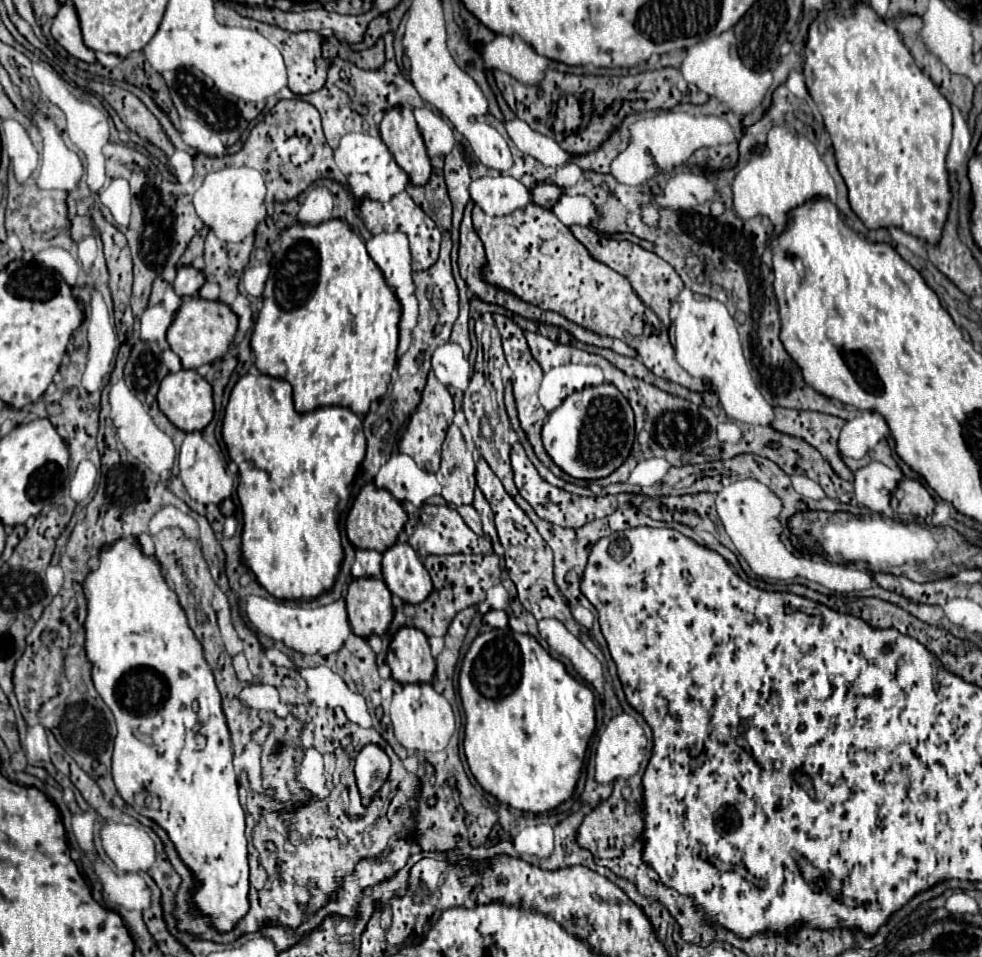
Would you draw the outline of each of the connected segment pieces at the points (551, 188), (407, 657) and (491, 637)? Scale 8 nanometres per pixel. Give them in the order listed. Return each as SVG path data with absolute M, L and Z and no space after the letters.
M537 183L533 189L531 189L531 195L533 195L533 203L539 205L539 207L545 207L545 209L551 209L555 205L555 201L561 197L561 189L553 183Z
M401 627L389 643L387 665L399 683L429 683L435 673L435 659L427 635L415 627Z
M491 629L487 633L481 633L475 637L475 641L471 643L467 655L463 657L461 663L461 671L459 671L459 693L461 693L461 703L465 709L465 757L469 763L469 769L473 773L473 777L477 779L477 783L491 793L493 797L497 797L501 803L507 803L515 809L521 811L529 811L529 813L543 813L549 811L557 805L561 805L563 801L567 801L573 795L573 789L577 785L581 767L583 767L583 759L585 759L585 751L589 745L589 739L595 731L595 705L593 705L593 693L587 685L579 683L575 677L569 675L569 671L565 669L565 665L559 659L553 659L539 643L535 637L525 635L525 633L515 633L511 629Z

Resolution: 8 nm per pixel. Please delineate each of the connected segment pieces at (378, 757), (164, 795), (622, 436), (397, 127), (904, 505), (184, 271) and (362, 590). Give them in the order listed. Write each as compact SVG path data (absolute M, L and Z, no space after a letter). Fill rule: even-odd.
M367 745L355 759L355 777L357 777L357 787L361 793L361 801L367 807L373 803L373 795L381 789L381 783L389 777L389 757L387 753L377 747L377 745Z
M115 539L101 547L99 567L87 573L83 589L87 597L85 653L91 663L91 679L117 721L111 765L115 787L127 805L167 831L181 861L193 873L197 887L191 891L189 911L205 915L217 933L229 933L249 911L245 813L239 803L239 783L233 767L229 727L225 725L225 713L221 709L221 695L205 661L203 647L187 623L177 593L163 577L161 565L145 555L133 539ZM195 699L199 701L197 713L193 713L191 707ZM197 721L201 721L207 737L207 745L201 753L195 751L193 743L193 727Z
M611 383L585 387L569 395L543 425L543 447L557 467L573 479L603 479L629 457L635 439L635 421L629 401Z
M401 105L385 111L379 133L399 167L409 175L411 183L425 185L431 177L431 161L415 123L413 109L409 105Z
M903 479L901 489L905 491L903 499L899 501L897 513L899 515L917 515L917 517L929 517L935 509L935 501L931 493L925 489L925 485L917 479Z
M185 265L185 267L177 269L177 277L173 281L173 289L175 289L175 293L179 297L191 297L201 289L203 283L205 283L203 273L197 271L191 265Z
M359 577L347 589L347 613L353 633L359 637L383 635L393 619L391 591L377 577Z

